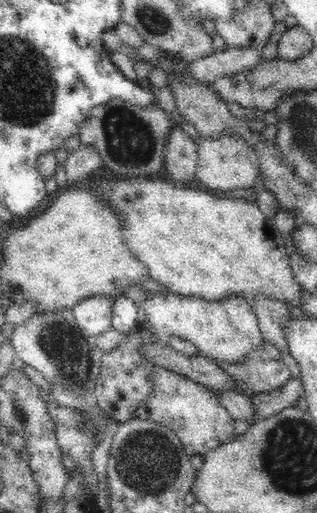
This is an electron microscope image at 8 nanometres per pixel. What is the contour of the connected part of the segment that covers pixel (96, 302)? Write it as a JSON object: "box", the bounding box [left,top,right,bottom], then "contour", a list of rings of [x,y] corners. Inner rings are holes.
{"box":[71,296,115,337],"contour":[[[94,296],[80,301],[71,310],[78,327],[92,337],[98,337],[112,327],[115,297]]]}

